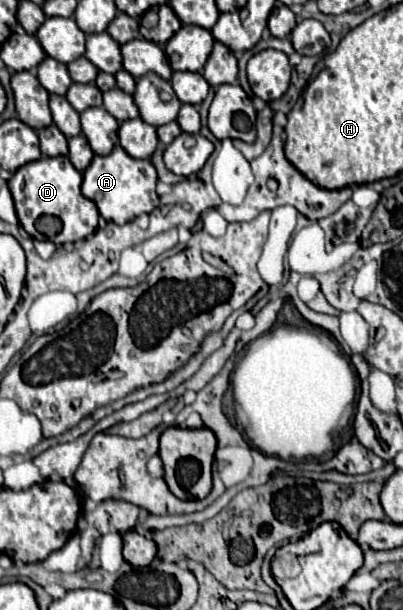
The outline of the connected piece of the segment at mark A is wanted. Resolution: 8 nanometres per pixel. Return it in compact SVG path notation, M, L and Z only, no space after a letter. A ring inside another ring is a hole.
M114 146L114 150L108 156L94 156L92 164L84 170L82 196L92 200L106 220L126 224L138 214L152 212L156 208L156 168L150 160L136 160L128 156L124 148Z

